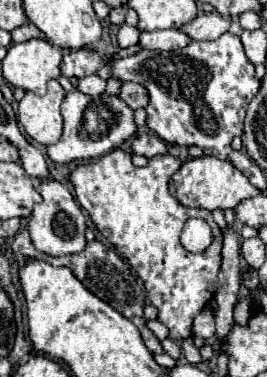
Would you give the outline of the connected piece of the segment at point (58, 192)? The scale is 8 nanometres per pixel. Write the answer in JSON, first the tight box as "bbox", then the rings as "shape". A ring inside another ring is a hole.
{"bbox":[27,178,87,256],"shape":[[[47,178],[37,186],[37,192],[41,194],[43,202],[33,208],[33,214],[27,224],[33,246],[39,252],[49,254],[49,256],[69,256],[69,254],[81,252],[87,246],[87,240],[85,240],[87,226],[85,226],[85,218],[81,214],[81,208],[75,202],[75,198],[71,196],[69,188],[53,178]]]}

